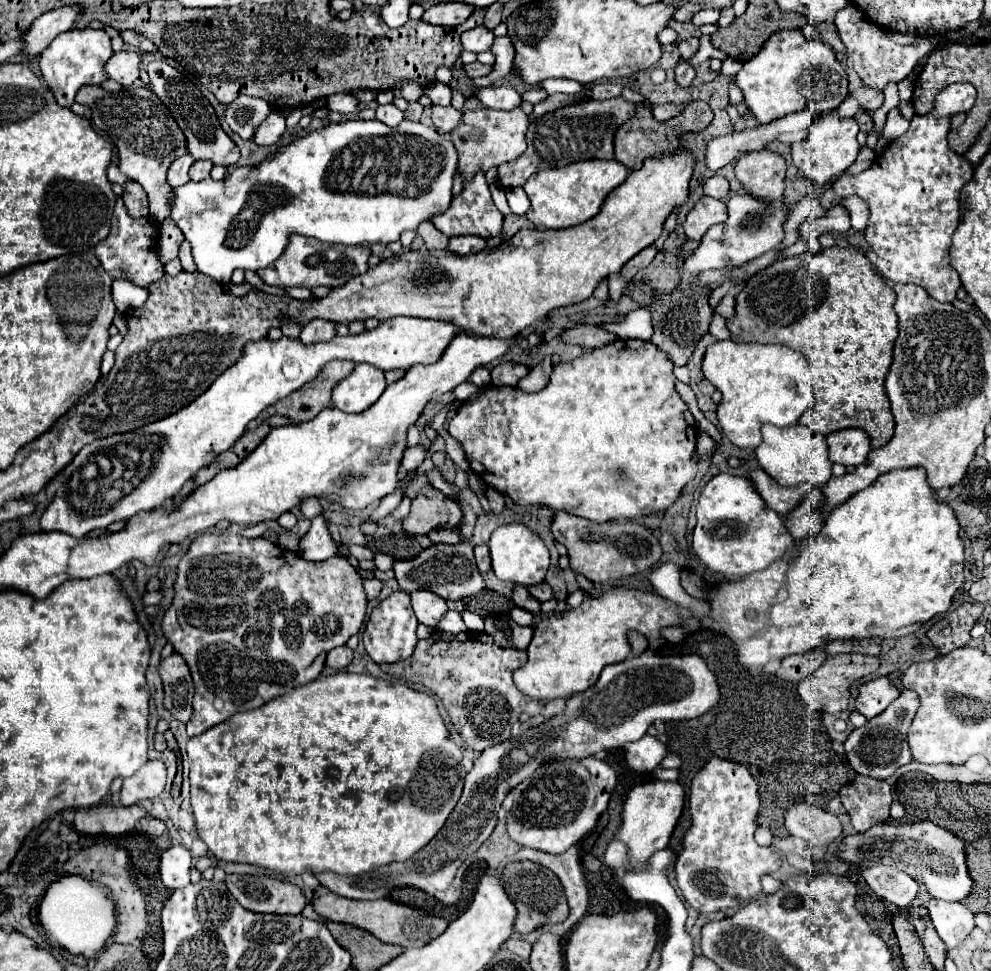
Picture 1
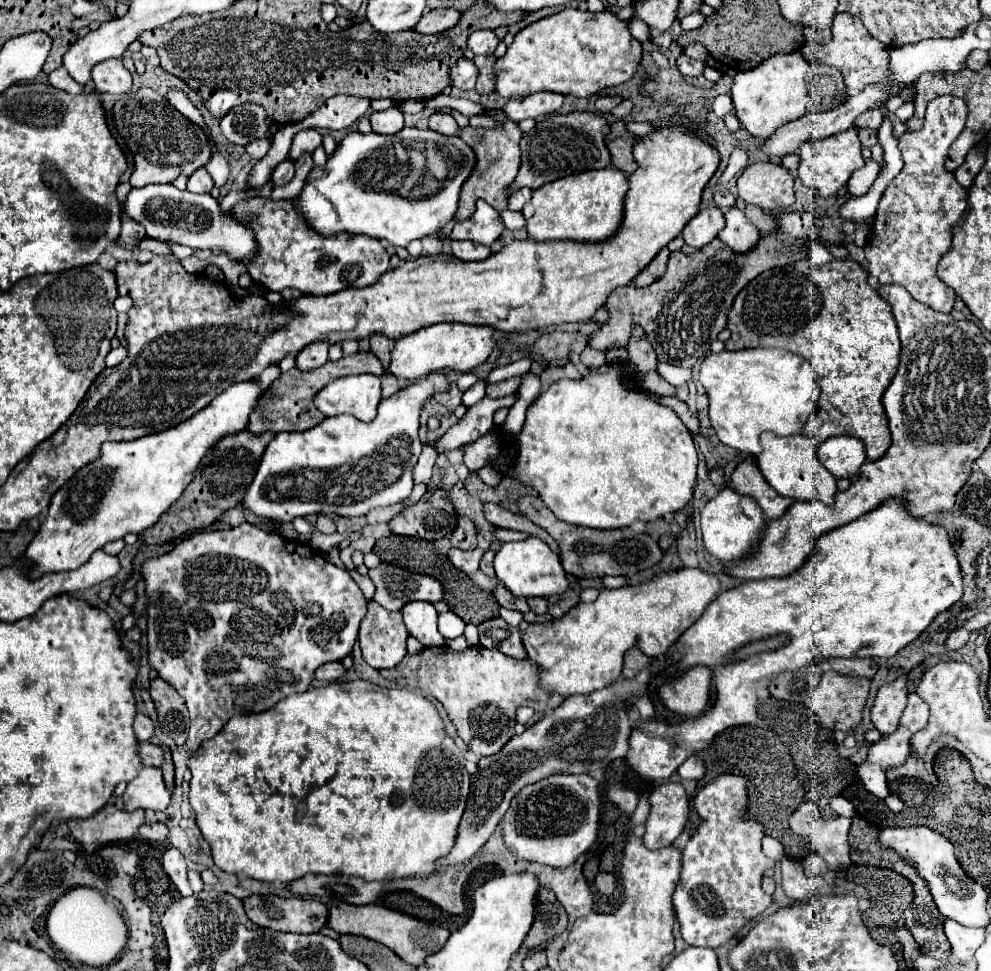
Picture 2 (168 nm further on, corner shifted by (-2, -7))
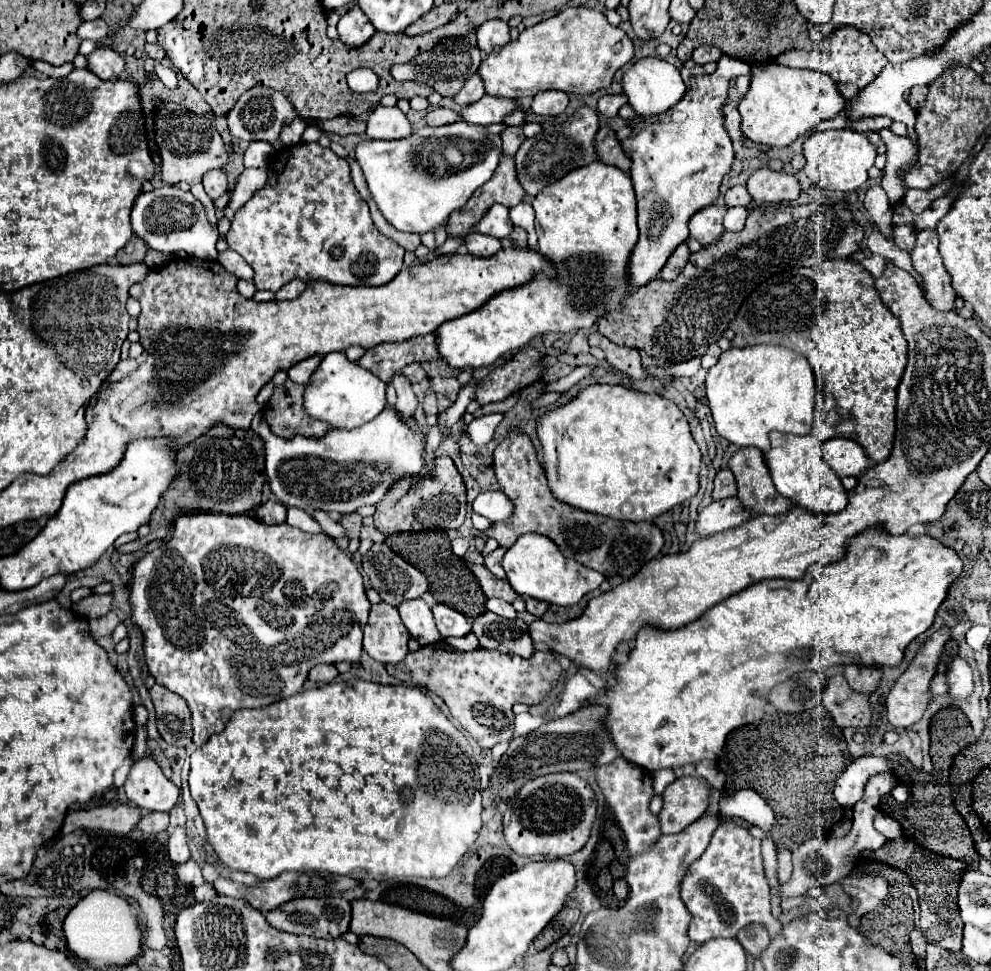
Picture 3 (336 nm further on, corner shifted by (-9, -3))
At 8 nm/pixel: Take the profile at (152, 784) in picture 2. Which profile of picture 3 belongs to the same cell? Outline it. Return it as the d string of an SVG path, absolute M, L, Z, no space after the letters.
M142 759L134 763L124 791L136 807L150 811L170 811L178 803L180 795L180 789L164 777L154 759Z

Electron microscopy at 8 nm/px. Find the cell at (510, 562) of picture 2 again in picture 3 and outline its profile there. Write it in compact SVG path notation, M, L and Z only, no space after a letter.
M524 533L522 537L518 537L518 541L506 551L502 567L506 571L506 579L510 581L512 589L518 595L534 597L534 599L564 605L564 607L578 603L586 593L594 591L604 581L602 573L594 569L586 569L574 559L564 557L554 541L538 533Z

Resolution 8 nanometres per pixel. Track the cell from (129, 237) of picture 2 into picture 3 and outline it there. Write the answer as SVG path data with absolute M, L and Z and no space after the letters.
M134 235L118 253L116 253L116 259L118 259L118 263L140 263L140 261L144 261L144 255L146 255L146 243L138 237L138 235Z

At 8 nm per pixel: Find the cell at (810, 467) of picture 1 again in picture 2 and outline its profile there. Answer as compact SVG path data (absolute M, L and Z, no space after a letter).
M773 433L761 435L763 453L757 457L757 465L767 479L767 483L783 497L795 501L821 501L825 505L835 503L835 477L819 463L817 459L817 445L807 435L791 435L791 437L777 437Z

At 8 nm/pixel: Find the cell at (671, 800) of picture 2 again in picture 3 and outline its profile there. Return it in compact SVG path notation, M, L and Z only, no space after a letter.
M680 777L666 787L662 799L664 805L658 815L662 835L674 835L704 815L708 789L696 777Z

